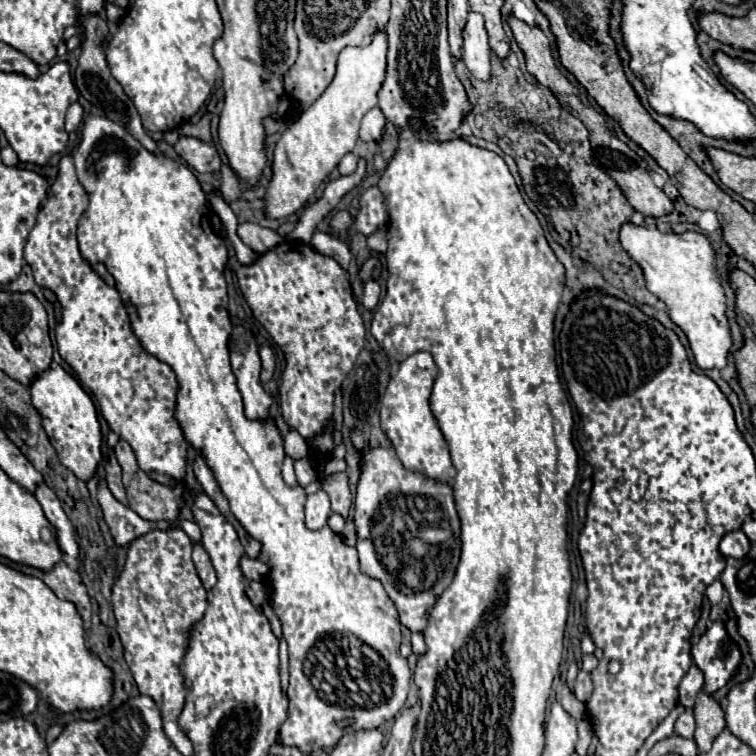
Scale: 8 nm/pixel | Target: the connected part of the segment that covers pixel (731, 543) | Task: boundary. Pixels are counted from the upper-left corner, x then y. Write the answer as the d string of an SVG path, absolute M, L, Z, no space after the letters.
M733 530L727 532L721 538L719 550L723 556L731 556L731 558L743 558L749 552L749 538L743 534L743 530Z

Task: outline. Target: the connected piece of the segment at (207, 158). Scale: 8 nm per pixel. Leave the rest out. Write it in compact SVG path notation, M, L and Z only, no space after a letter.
M181 136L173 148L181 156L181 160L185 160L197 172L217 172L221 166L215 146L205 144L197 138Z

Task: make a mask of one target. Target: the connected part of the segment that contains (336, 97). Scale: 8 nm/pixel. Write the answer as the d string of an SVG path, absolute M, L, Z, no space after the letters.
M377 30L373 34L371 44L367 46L345 46L337 60L337 74L333 82L327 86L327 90L295 120L287 126L287 130L281 134L281 140L277 142L275 156L273 156L273 180L267 188L265 200L267 200L267 216L269 218L285 218L305 206L305 202L313 196L313 192L319 188L319 184L329 176L329 172L337 166L337 162L343 158L343 154L351 152L357 134L361 118L371 110L377 108L377 92L381 90L381 84L385 80L385 68L387 68L387 34L385 30Z

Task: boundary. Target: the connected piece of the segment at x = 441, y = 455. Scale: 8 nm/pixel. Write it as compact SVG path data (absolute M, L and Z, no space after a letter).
M415 352L413 356L403 360L399 364L397 374L393 374L389 380L381 408L381 426L405 468L417 470L439 482L451 482L455 478L455 466L451 462L449 444L443 432L439 430L437 420L429 406L435 374L437 374L437 364L429 352Z

